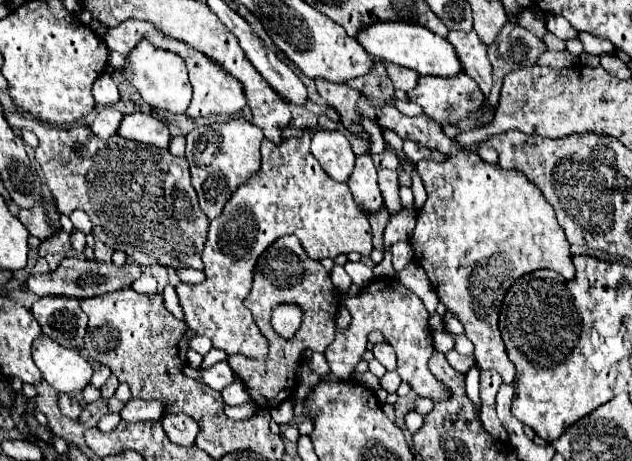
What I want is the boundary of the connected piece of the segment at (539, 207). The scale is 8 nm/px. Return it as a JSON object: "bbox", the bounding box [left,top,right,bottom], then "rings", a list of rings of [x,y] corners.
{"bbox":[377,106,575,382],"rings":[[[383,106],[377,110],[377,122],[389,130],[393,130],[403,140],[413,140],[425,148],[439,150],[445,154],[443,162],[419,162],[417,170],[423,178],[427,200],[423,208],[417,212],[417,226],[409,238],[415,262],[427,270],[431,284],[437,290],[439,302],[449,304],[449,312],[459,318],[465,326],[467,338],[475,346],[475,360],[481,370],[495,370],[501,374],[503,382],[511,382],[515,378],[515,366],[509,362],[499,328],[499,306],[503,294],[511,288],[511,282],[523,274],[529,274],[539,268],[551,268],[559,272],[563,278],[571,280],[575,276],[575,266],[569,254],[569,242],[565,238],[563,228],[555,220],[553,206],[543,198],[543,192],[527,180],[527,176],[519,170],[503,170],[497,164],[483,162],[475,152],[465,152],[457,140],[451,140],[443,134],[435,122],[431,122],[425,114],[409,118],[401,114],[393,106]]]}

